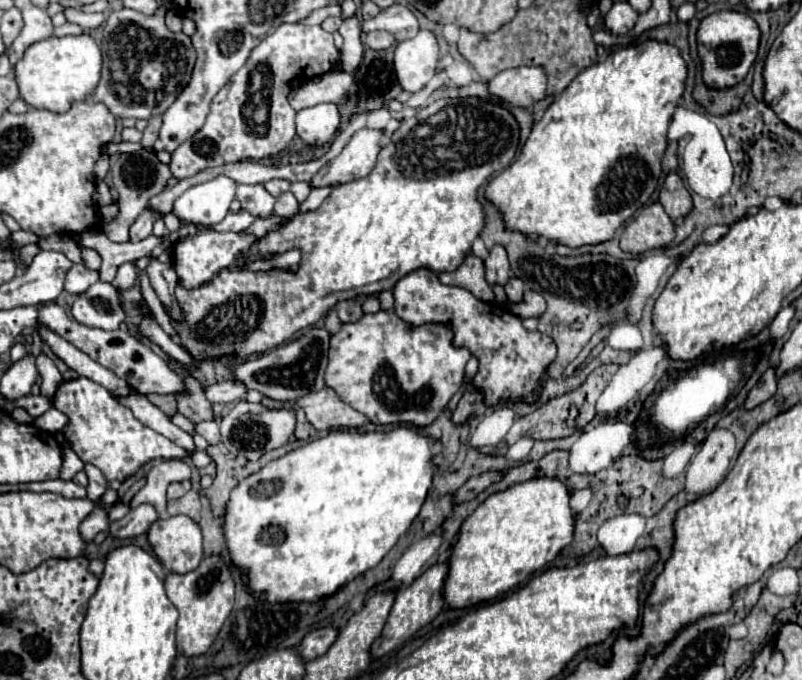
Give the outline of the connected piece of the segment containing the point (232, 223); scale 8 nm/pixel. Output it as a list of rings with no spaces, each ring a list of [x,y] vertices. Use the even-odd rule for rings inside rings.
[[[246,209],[240,211],[230,211],[226,215],[226,219],[222,219],[218,225],[212,225],[212,229],[216,231],[244,231],[248,229],[258,217],[254,217],[252,213],[248,213]]]

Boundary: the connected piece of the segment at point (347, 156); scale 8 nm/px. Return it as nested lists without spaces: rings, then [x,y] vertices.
[[[360,129],[346,143],[342,153],[326,163],[318,175],[310,181],[312,187],[320,185],[342,185],[360,177],[366,177],[376,163],[376,157],[382,149],[382,129]]]

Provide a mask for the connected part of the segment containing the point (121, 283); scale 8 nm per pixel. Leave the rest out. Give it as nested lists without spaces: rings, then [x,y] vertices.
[[[124,263],[120,269],[118,269],[118,275],[116,279],[112,281],[114,287],[118,289],[128,289],[134,285],[134,279],[136,279],[136,269],[132,267],[132,263]]]

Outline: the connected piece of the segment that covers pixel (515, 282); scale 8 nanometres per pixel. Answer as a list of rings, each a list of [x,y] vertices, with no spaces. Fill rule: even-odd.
[[[510,277],[510,281],[504,285],[504,289],[506,289],[506,295],[508,295],[508,299],[510,301],[518,301],[518,299],[522,299],[522,279],[518,279],[518,277]]]

